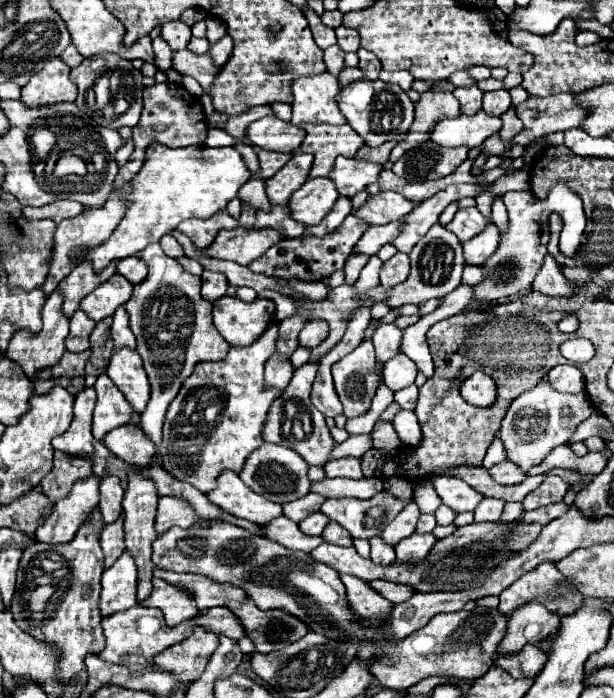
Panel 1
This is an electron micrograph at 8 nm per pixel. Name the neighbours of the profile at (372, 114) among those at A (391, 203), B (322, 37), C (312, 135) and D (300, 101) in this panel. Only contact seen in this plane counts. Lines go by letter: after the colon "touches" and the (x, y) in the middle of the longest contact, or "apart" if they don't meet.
A: apart
B: apart
C: touches (356, 132)
D: touches (338, 105)

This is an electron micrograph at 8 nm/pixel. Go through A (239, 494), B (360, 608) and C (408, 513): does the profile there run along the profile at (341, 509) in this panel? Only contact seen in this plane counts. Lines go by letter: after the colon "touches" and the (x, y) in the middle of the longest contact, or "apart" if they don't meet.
A: apart
B: apart
C: touches (390, 521)

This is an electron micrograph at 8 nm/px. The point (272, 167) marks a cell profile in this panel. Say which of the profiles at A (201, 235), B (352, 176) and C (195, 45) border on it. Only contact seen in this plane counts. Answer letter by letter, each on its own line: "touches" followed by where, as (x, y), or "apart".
A: apart
B: apart
C: apart

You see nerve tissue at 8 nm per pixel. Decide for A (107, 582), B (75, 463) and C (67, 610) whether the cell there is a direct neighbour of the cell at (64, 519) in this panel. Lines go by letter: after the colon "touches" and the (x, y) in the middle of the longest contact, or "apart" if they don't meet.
A: apart
B: touches (71, 488)
C: touches (74, 535)

